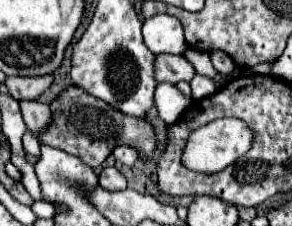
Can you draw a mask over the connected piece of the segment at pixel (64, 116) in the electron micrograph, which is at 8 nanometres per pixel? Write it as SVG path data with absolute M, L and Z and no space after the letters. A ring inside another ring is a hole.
M76 85L64 89L50 107L54 109L54 121L46 133L38 135L38 141L50 147L58 147L70 155L78 155L90 167L102 165L112 153L114 145L134 145L142 157L154 151L156 135L146 119L134 119L116 113L116 109L104 101L98 101L96 97L90 97L88 93L82 93L82 89L76 89Z

